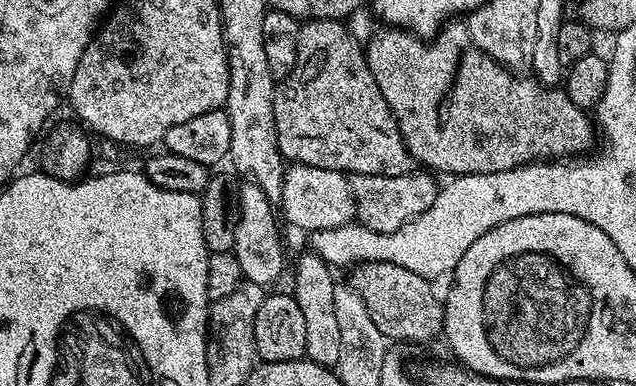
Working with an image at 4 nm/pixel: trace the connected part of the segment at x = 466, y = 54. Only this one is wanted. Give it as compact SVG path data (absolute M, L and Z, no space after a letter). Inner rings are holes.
M448 21L443 29L430 41L408 34L406 30L383 28L383 31L371 43L366 43L365 53L369 64L369 72L373 72L373 80L377 80L377 88L381 88L381 96L385 96L385 100L389 104L389 108L395 117L395 124L399 128L399 133L403 135L403 143L407 145L407 153L411 155L416 163L420 162L421 165L428 166L428 168L423 167L428 171L440 170L441 173L447 174L446 176L488 174L489 172L515 170L519 166L526 166L536 160L571 160L576 156L586 155L590 151L587 149L595 142L595 134L597 138L597 126L592 115L588 111L577 108L577 104L573 104L573 100L569 100L566 89L548 88L546 85L540 85L531 76L528 76L528 78L514 78L511 75L514 73L508 67L500 66L498 62L486 57L474 46L465 45L465 26L462 21Z

